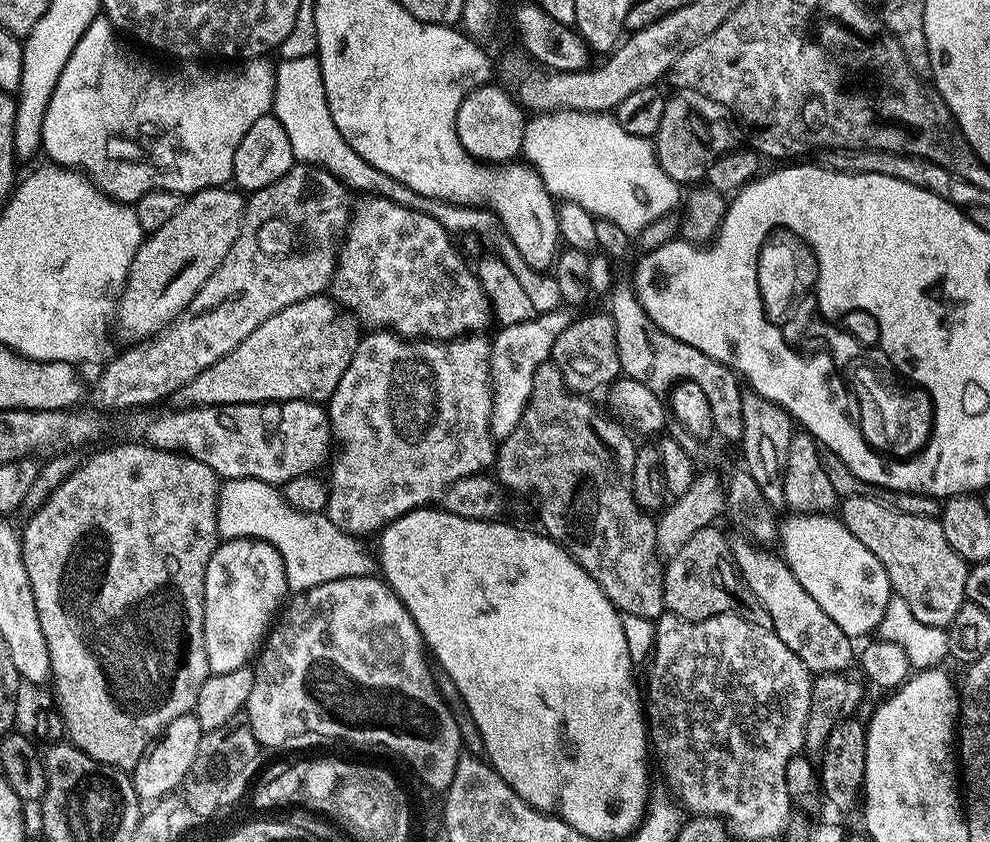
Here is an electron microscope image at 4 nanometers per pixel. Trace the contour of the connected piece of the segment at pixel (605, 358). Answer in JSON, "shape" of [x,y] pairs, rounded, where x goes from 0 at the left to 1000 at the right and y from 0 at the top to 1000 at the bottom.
{"shape":[[[609,373],[609,375],[590,375],[587,380],[579,379],[572,387],[572,392],[568,392],[564,397],[559,409],[556,428],[566,442],[567,452],[573,464],[579,468],[598,468],[594,466],[608,460],[609,456],[611,458],[617,457],[627,445],[624,411],[621,410],[622,385],[623,381],[619,380],[614,373]]]}

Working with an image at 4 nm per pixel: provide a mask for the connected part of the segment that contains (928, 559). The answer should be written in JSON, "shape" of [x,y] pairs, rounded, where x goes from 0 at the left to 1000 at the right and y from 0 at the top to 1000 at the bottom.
{"shape":[[[854,589],[846,599],[846,616],[891,667],[902,704],[919,720],[927,739],[954,746],[976,715],[974,697],[979,671],[956,644],[948,616],[902,608],[879,591]]]}

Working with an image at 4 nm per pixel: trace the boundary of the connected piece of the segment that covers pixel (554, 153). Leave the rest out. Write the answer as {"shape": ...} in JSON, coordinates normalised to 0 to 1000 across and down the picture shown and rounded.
{"shape":[[[554,131],[548,135],[551,138],[541,138],[538,143],[536,139],[536,141],[530,146],[527,185],[536,198],[541,201],[542,207],[547,211],[547,216],[554,222],[554,227],[558,229],[559,234],[566,236],[567,233],[567,239],[581,240],[585,242],[599,258],[608,257],[610,260],[616,261],[617,270],[626,270],[632,278],[648,274],[654,266],[659,266],[666,259],[666,257],[673,255],[683,241],[685,241],[684,243],[688,241],[688,220],[684,217],[684,215],[679,214],[677,207],[673,207],[673,202],[667,196],[667,190],[663,185],[660,167],[654,162],[632,159],[632,154],[628,154],[628,150],[622,143],[621,137],[613,133],[582,133],[579,131]]]}

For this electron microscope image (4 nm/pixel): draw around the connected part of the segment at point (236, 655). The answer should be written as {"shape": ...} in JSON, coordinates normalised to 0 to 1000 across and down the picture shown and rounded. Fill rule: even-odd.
{"shape":[[[254,639],[219,645],[206,688],[206,766],[211,799],[232,800],[262,776],[292,703],[287,664],[275,646]]]}

